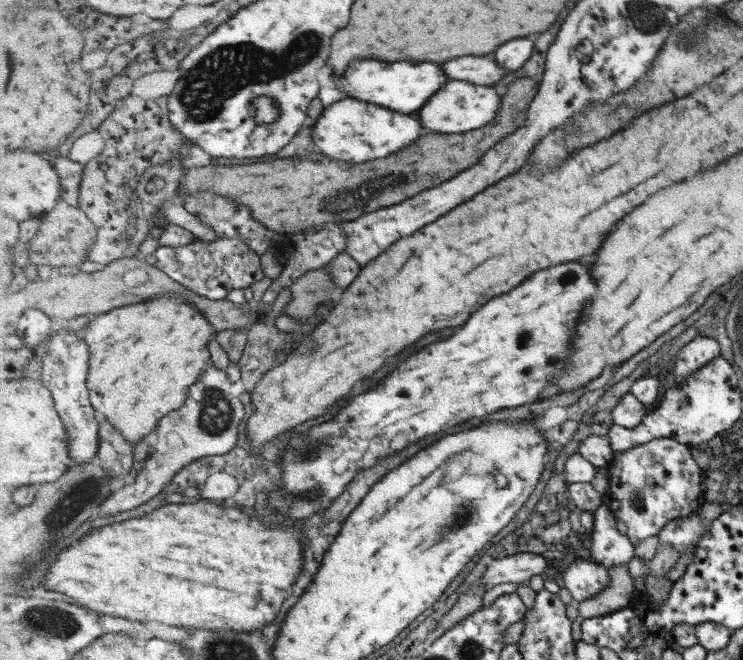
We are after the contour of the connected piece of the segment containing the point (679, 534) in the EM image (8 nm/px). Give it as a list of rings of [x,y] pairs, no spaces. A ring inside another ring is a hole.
[[[691,513],[687,517],[681,517],[671,522],[660,532],[659,542],[673,545],[680,554],[683,554],[689,543],[693,543],[693,554],[695,555],[698,544],[704,539],[704,534],[708,533],[709,526],[701,525],[696,513]]]

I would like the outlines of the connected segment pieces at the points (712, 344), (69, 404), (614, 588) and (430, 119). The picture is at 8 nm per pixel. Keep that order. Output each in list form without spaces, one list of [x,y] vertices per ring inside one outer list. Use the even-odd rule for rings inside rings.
[[[697,336],[693,342],[681,349],[675,362],[675,385],[687,381],[693,373],[699,372],[721,356],[721,346],[717,340],[707,336]]]
[[[60,330],[60,336],[52,338],[48,351],[43,356],[41,380],[52,392],[55,400],[55,408],[59,410],[59,416],[69,432],[71,444],[69,455],[73,459],[74,466],[89,463],[95,458],[99,446],[99,422],[95,418],[95,410],[89,400],[89,388],[85,384],[89,374],[90,348],[83,337],[75,332]]]
[[[613,566],[607,572],[611,575],[610,585],[593,598],[578,604],[583,619],[613,614],[630,605],[635,592],[633,582],[636,580],[631,576],[629,566]]]
[[[449,80],[448,85],[433,96],[415,115],[419,115],[424,127],[429,128],[433,133],[468,133],[495,120],[499,116],[502,106],[503,96],[499,96],[493,86],[480,86],[477,83]]]

